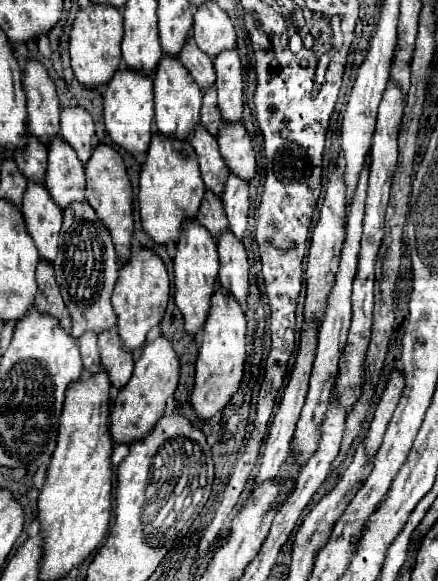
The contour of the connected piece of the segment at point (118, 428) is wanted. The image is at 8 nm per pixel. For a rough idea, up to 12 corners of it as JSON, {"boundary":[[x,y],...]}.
{"boundary":[[165,336],[145,342],[117,392],[115,442],[149,434],[179,380]]}

